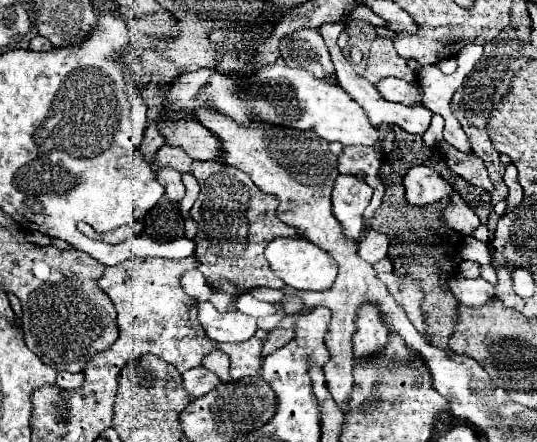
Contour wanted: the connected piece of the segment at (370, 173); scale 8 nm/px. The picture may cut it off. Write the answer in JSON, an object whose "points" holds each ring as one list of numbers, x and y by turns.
{"points":[[347,146,347,148,343,148,343,152,339,156,341,174,363,172,367,178,367,184,371,188,375,188,373,200,369,202,365,216,373,216,373,212,381,206,381,198,385,192,385,186,379,180,379,166,381,166,381,154,373,146]]}

